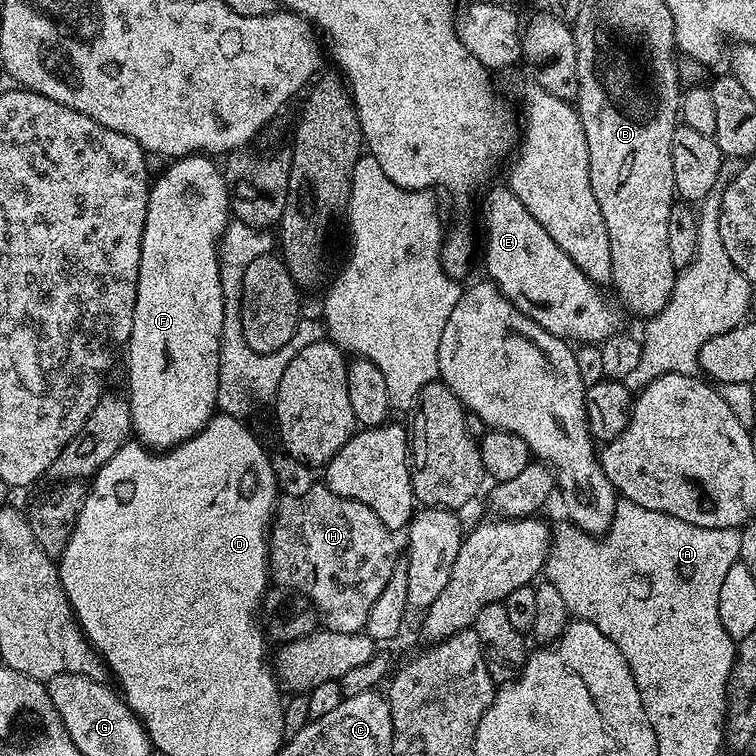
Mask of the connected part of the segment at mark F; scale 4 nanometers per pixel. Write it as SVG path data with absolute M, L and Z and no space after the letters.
M204 154L173 159L148 189L134 322L126 345L126 399L135 439L149 450L171 450L183 440L198 435L218 408L220 335L224 321L218 245L224 227L230 222L230 196L228 200L225 173L221 169L220 173L212 160L215 159Z

